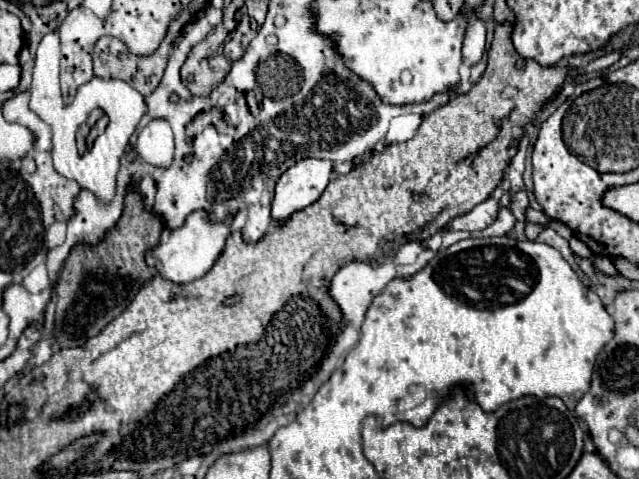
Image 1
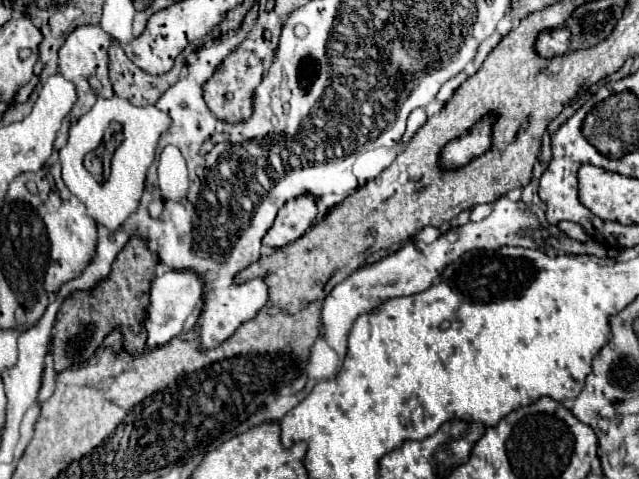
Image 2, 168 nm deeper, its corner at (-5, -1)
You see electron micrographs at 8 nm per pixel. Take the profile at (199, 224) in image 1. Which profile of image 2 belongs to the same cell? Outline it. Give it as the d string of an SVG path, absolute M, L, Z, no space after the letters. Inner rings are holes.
M167 271L165 275L155 277L155 281L151 285L151 301L149 301L149 311L147 311L147 319L145 319L147 349L163 347L171 339L175 339L183 331L187 317L201 303L201 297L203 297L203 281L195 273Z

